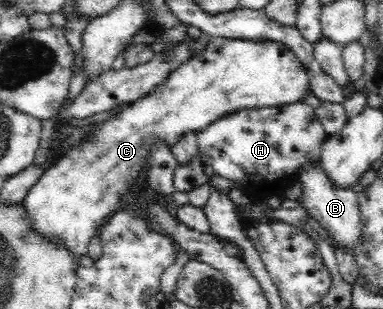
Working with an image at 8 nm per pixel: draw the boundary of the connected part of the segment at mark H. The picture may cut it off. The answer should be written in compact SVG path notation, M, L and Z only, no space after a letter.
M300 102L262 109L232 110L199 129L197 146L203 163L212 174L236 182L236 189L244 189L248 197L262 201L272 195L282 196L284 190L295 182L296 171L302 163L310 159L320 160L321 145L325 139L324 130L315 119L314 109Z

